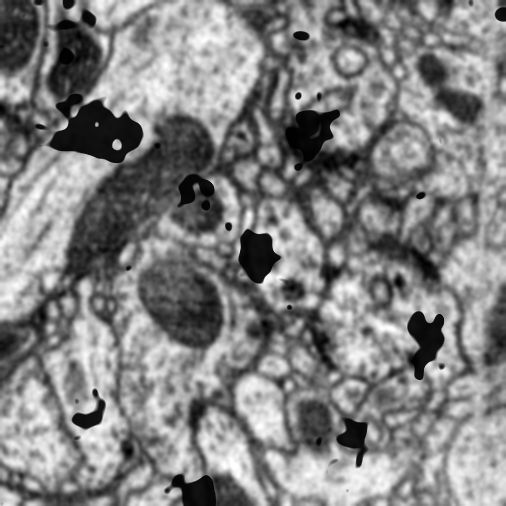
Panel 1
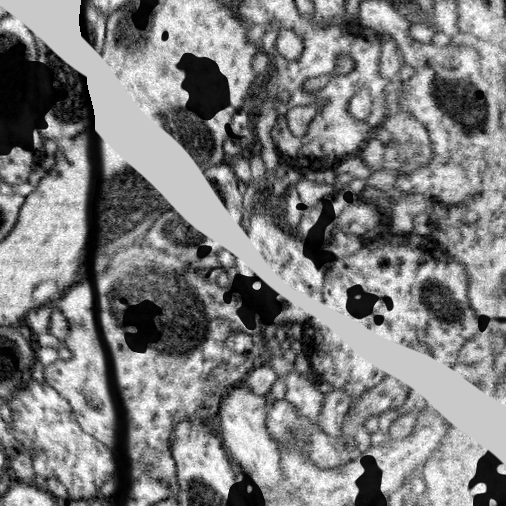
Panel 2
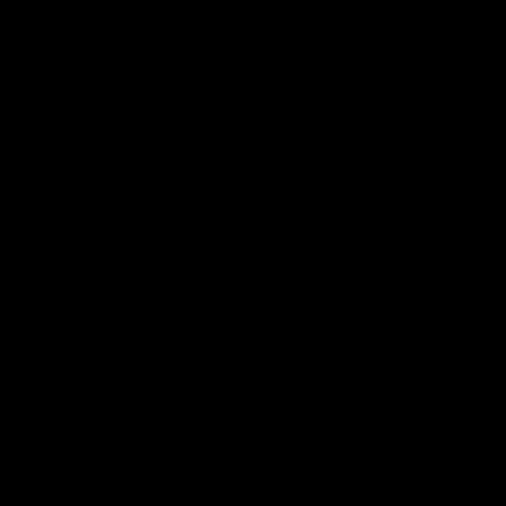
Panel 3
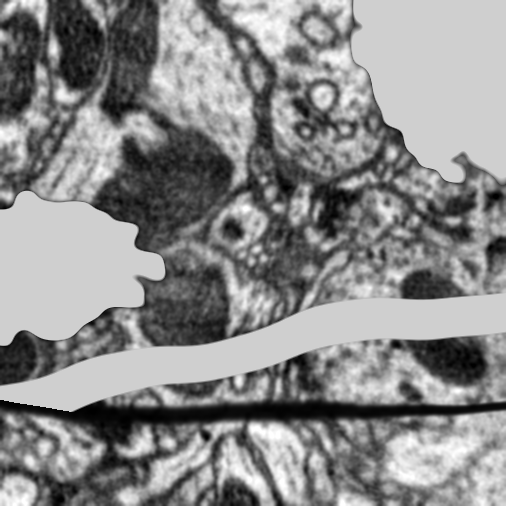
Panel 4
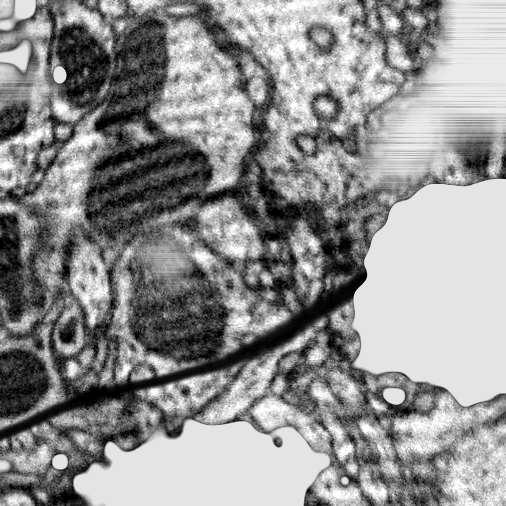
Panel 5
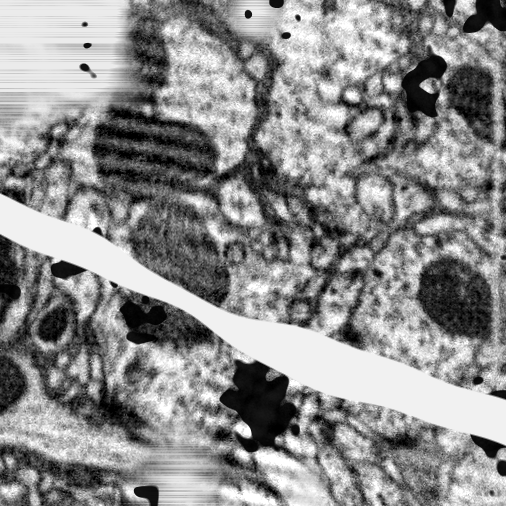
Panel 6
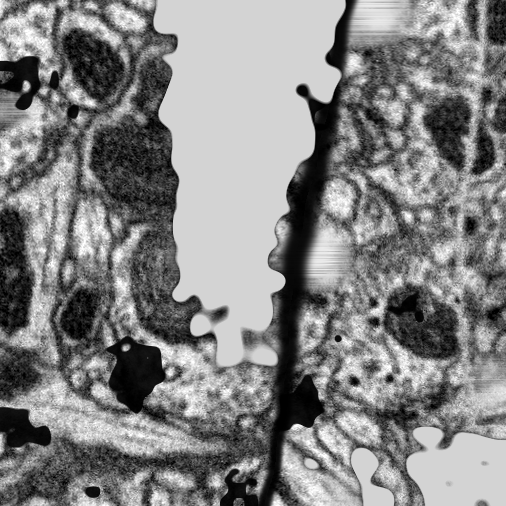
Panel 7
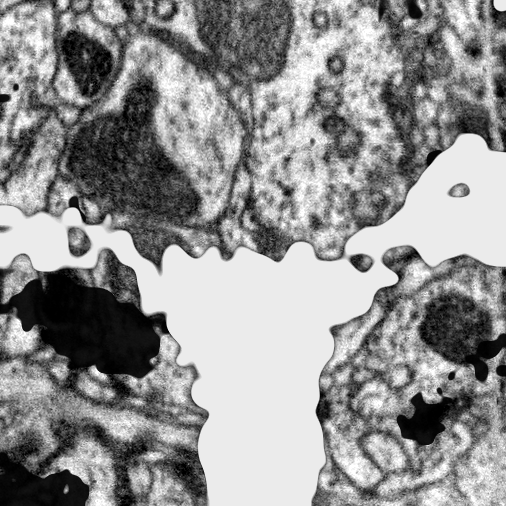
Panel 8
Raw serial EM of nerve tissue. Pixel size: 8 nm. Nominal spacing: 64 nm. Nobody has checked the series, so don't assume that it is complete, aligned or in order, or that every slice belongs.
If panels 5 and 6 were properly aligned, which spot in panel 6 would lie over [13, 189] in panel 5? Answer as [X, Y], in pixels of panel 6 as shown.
[21, 163]

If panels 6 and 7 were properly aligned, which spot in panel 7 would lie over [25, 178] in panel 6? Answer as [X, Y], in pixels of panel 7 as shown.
[25, 189]

